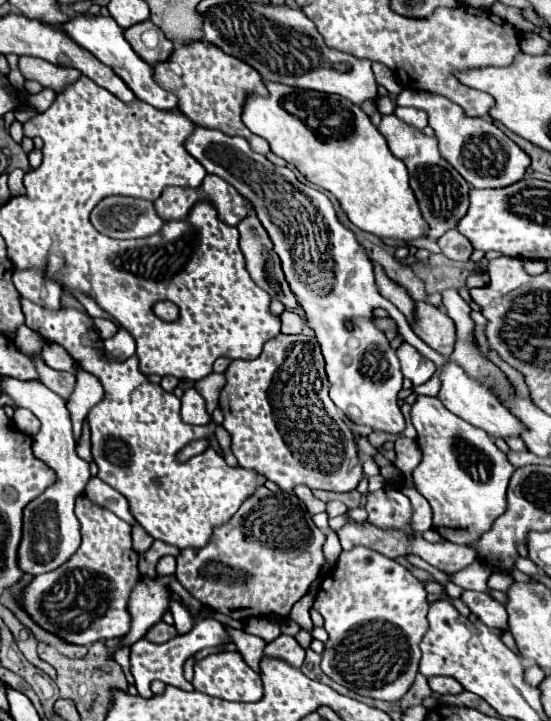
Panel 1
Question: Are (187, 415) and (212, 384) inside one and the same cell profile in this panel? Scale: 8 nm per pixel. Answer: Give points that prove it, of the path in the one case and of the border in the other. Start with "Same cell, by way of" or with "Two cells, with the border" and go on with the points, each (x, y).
Two cells, with the border (194, 388), (205, 399), (206, 409), (211, 417)

